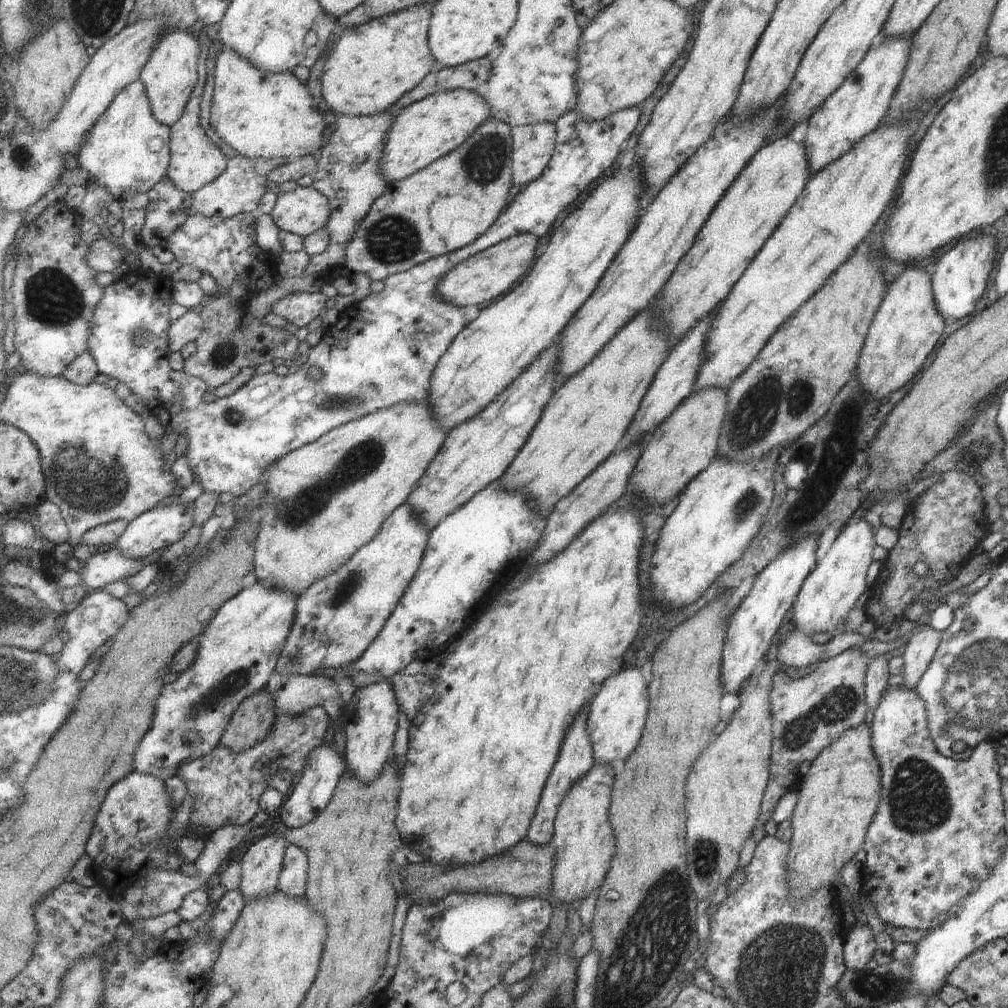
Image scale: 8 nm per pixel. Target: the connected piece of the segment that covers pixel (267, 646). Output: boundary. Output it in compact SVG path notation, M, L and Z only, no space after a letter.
M264 582L243 589L221 607L212 625L200 636L197 658L189 670L179 673L179 677L164 686L156 699L156 717L152 729L136 748L133 768L137 772L156 776L162 781L178 776L181 766L190 760L197 760L211 754L220 745L224 733L232 721L233 713L247 698L259 694L269 684L276 671L285 642L292 633L296 621L297 600L300 596L291 590L269 588Z

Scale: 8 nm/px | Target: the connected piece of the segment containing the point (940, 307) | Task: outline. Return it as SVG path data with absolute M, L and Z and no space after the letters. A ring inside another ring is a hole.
M978 234L959 238L955 246L941 255L930 269L931 294L937 314L943 318L961 320L969 316L975 308L975 302L983 299L983 294L990 286L991 275L995 269L995 242L991 236Z

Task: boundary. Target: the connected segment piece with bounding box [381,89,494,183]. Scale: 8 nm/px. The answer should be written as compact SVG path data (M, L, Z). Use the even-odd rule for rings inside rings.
M467 89L439 92L406 106L389 130L386 153L381 163L385 180L395 183L425 170L463 146L481 126L485 126L485 122L493 118L492 107L482 94Z

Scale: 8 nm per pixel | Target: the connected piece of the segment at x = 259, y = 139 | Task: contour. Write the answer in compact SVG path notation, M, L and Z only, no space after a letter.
M222 46L215 59L215 88L211 107L211 122L216 134L236 150L237 154L249 158L279 158L285 156L290 160L312 156L320 147L323 149L323 134L331 117L321 114L319 106L313 105L307 84L301 83L292 72L269 74L260 67L253 66L247 58L237 54L237 50L229 50Z

